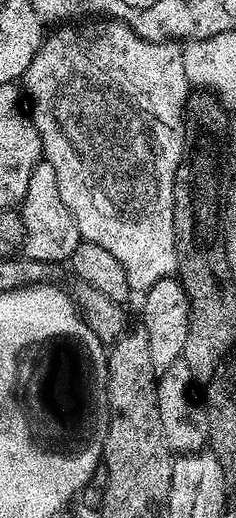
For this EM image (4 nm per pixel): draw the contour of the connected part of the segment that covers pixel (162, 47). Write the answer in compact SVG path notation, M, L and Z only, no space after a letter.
M92 18L87 22L57 27L40 45L22 77L22 88L30 105L30 115L42 138L43 159L54 166L59 193L67 209L73 214L74 221L77 222L81 241L89 240L95 245L102 246L108 253L114 254L125 268L126 278L132 290L138 288L146 290L162 278L176 272L174 178L184 153L184 107L190 95L186 66L182 62L183 53L184 49L179 43L171 40L144 40L129 24L124 24L121 20Z

